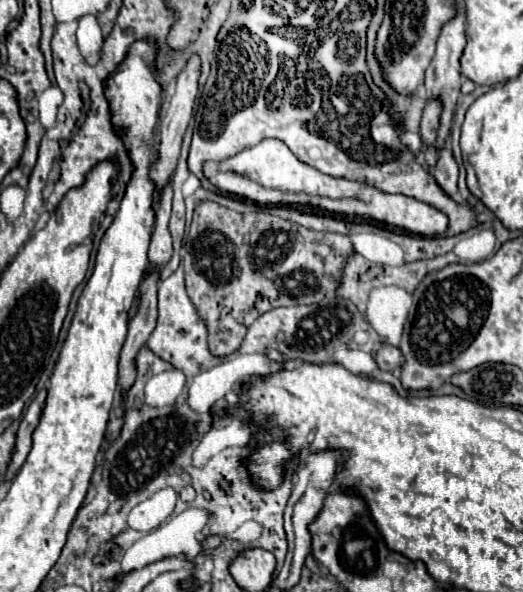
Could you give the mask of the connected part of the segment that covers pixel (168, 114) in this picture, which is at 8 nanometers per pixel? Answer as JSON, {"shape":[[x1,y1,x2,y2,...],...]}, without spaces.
{"shape":[[192,56,188,60,186,70,178,76,176,80,176,92,170,94,166,106,164,106,164,118,160,116,160,132,158,132,158,144,156,144,156,162,152,162,152,182,156,182,156,194,154,194,154,210,160,204,162,192,168,186,176,164,178,164,178,156,180,156,180,146,182,146,182,136,186,132,186,126,190,122,192,116,192,106,194,106,194,98,198,92,198,76,200,76,200,58]]}

